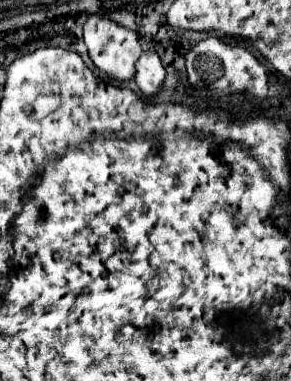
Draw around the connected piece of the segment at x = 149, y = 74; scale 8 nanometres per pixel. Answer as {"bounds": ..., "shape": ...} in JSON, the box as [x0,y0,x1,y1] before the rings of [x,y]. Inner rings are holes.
{"bounds":[137,52,165,96],"shape":[[[143,52],[137,60],[137,86],[145,96],[155,96],[165,80],[165,68],[157,52]]]}

